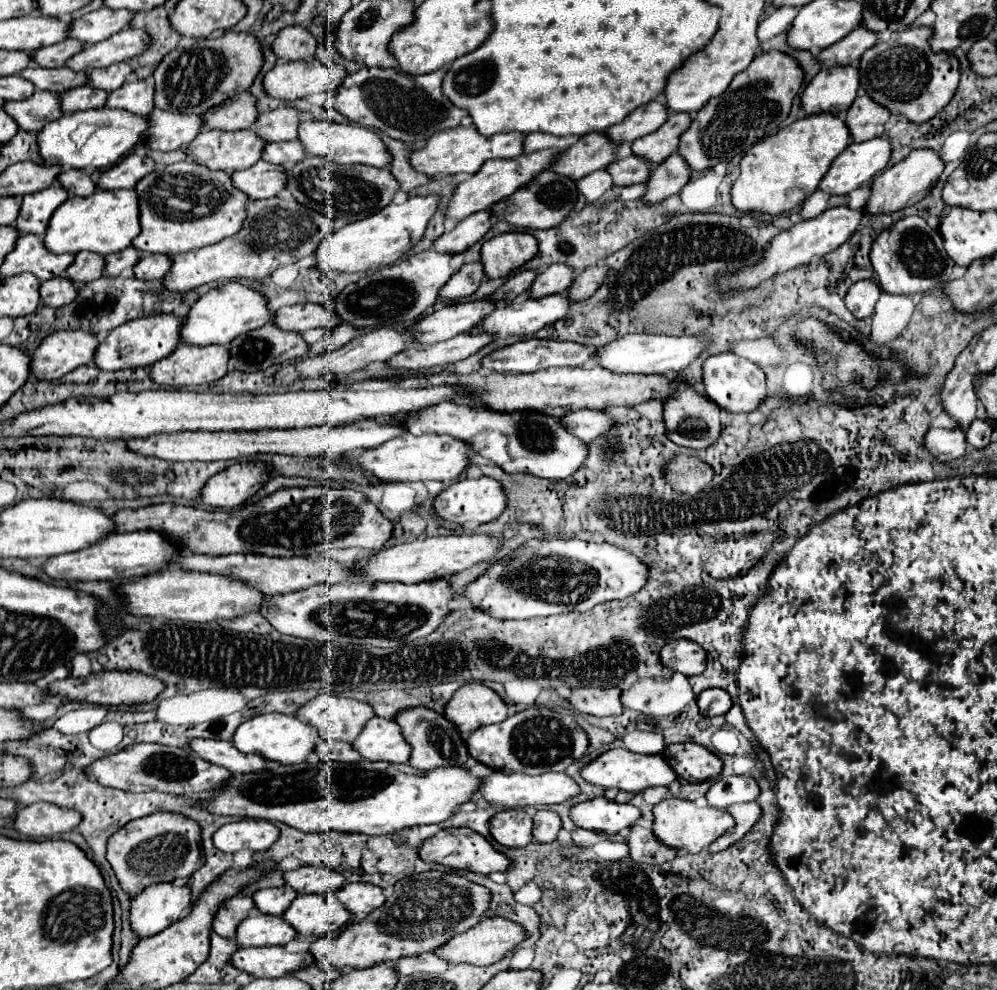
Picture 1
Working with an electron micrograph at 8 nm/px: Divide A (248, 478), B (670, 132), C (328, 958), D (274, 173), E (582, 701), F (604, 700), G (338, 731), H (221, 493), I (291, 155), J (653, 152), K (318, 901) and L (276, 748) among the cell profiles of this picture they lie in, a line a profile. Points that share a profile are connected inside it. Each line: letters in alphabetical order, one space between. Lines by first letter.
A H
B J
C
D
E F
G
I
K
L

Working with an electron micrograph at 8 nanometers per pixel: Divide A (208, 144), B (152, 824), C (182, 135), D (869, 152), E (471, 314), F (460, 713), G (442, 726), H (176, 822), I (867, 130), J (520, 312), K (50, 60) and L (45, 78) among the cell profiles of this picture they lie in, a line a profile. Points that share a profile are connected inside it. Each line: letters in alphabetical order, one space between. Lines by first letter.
A
B H
C
D
E
F
G
I
J
K
L

